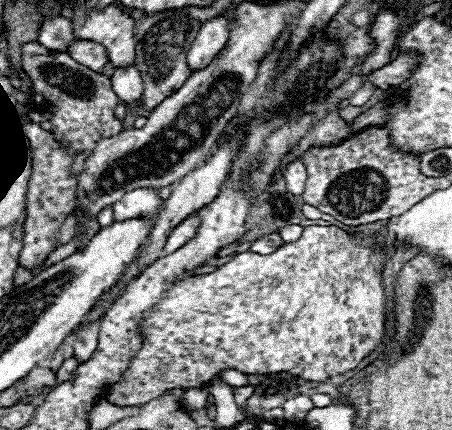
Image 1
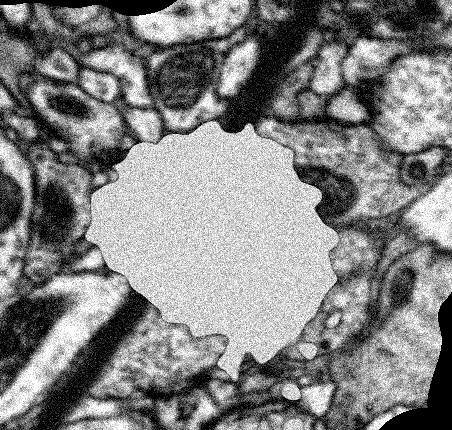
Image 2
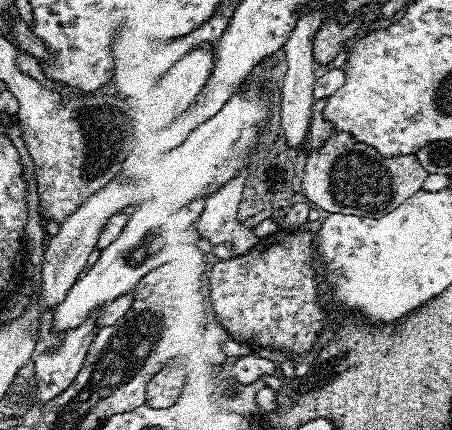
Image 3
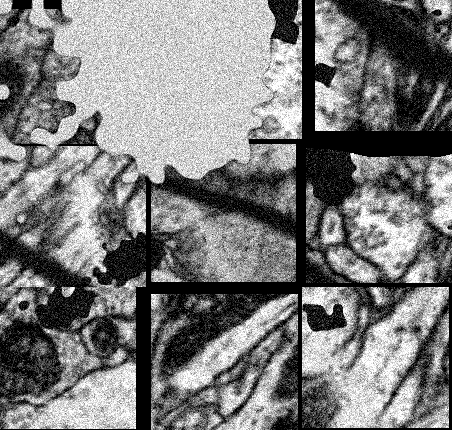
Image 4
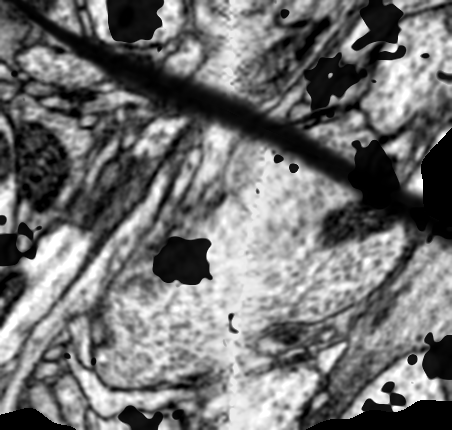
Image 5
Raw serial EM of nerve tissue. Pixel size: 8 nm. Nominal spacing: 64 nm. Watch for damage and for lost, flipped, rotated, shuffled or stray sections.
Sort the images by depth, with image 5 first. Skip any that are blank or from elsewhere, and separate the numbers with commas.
5, 2, 1, 4, 3

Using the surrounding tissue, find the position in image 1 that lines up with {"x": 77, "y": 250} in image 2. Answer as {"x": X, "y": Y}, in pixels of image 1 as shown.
{"x": 68, "y": 228}

